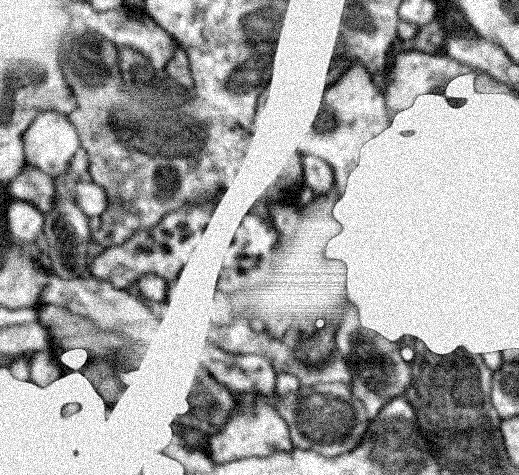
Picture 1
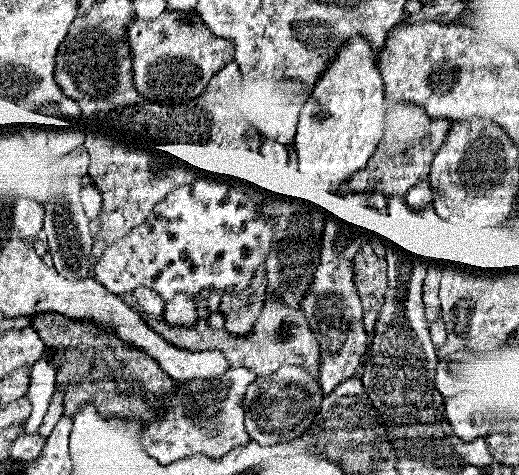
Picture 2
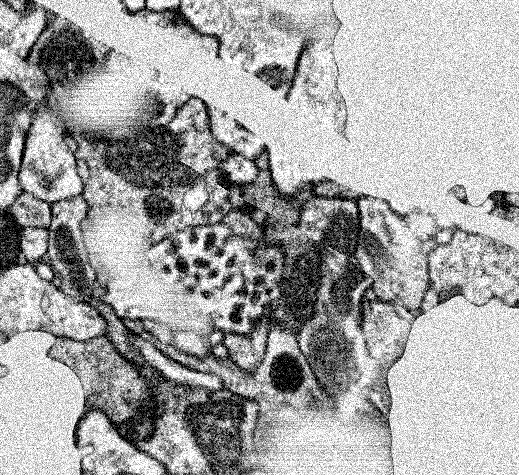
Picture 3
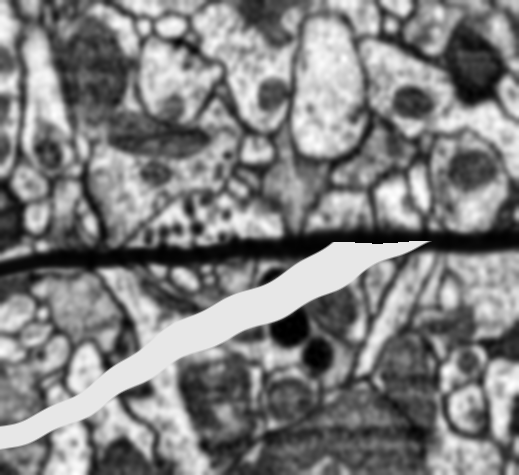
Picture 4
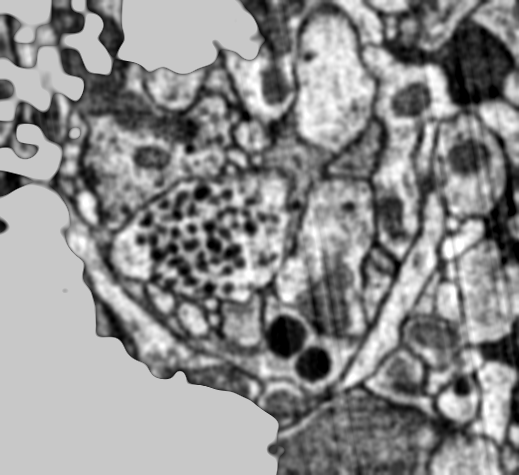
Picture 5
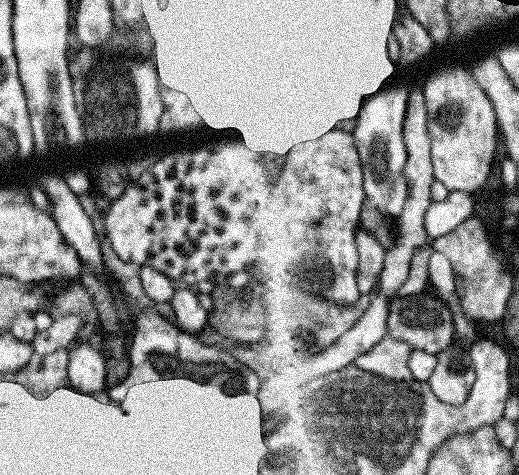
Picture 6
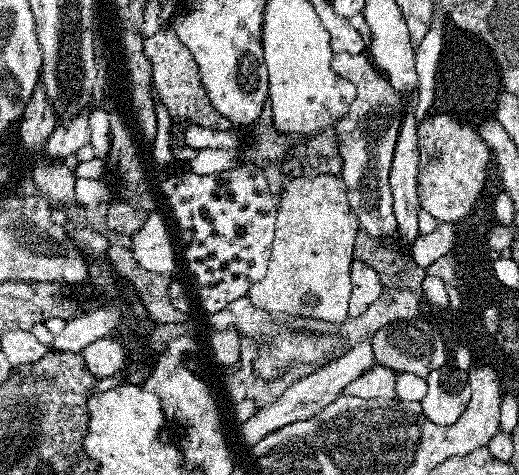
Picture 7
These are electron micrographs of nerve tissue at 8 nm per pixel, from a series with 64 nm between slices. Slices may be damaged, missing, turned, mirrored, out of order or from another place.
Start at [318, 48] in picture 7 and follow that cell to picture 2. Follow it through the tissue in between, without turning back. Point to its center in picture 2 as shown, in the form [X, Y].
[342, 125]

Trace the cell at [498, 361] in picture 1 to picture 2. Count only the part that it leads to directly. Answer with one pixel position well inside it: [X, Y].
[439, 335]

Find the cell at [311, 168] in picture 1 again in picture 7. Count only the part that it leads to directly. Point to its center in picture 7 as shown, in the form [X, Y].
[197, 138]

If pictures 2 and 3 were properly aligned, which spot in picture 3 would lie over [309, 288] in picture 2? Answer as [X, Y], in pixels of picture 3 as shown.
[310, 334]

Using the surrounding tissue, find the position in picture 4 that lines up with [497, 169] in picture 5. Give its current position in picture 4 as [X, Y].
[495, 182]

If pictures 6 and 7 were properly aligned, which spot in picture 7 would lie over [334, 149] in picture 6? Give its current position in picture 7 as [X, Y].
[326, 200]

